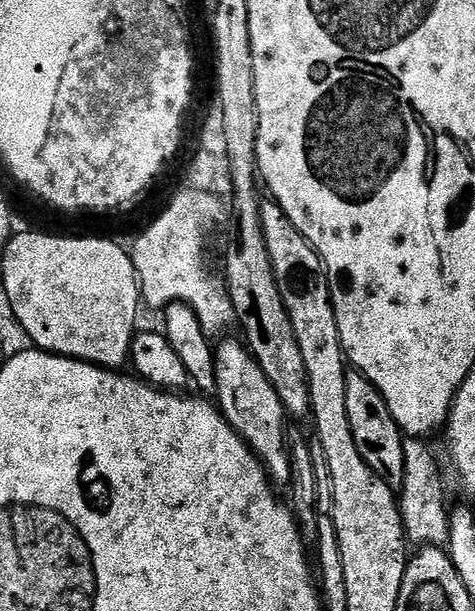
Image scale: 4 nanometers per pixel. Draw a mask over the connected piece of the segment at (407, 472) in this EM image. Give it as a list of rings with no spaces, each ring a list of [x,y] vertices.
[[[414,439],[404,447],[404,479],[400,490],[402,525],[406,528],[407,538],[415,541],[415,546],[445,546],[450,526],[450,509],[446,505],[446,493],[442,490],[442,477],[438,465],[430,454],[427,442]]]

